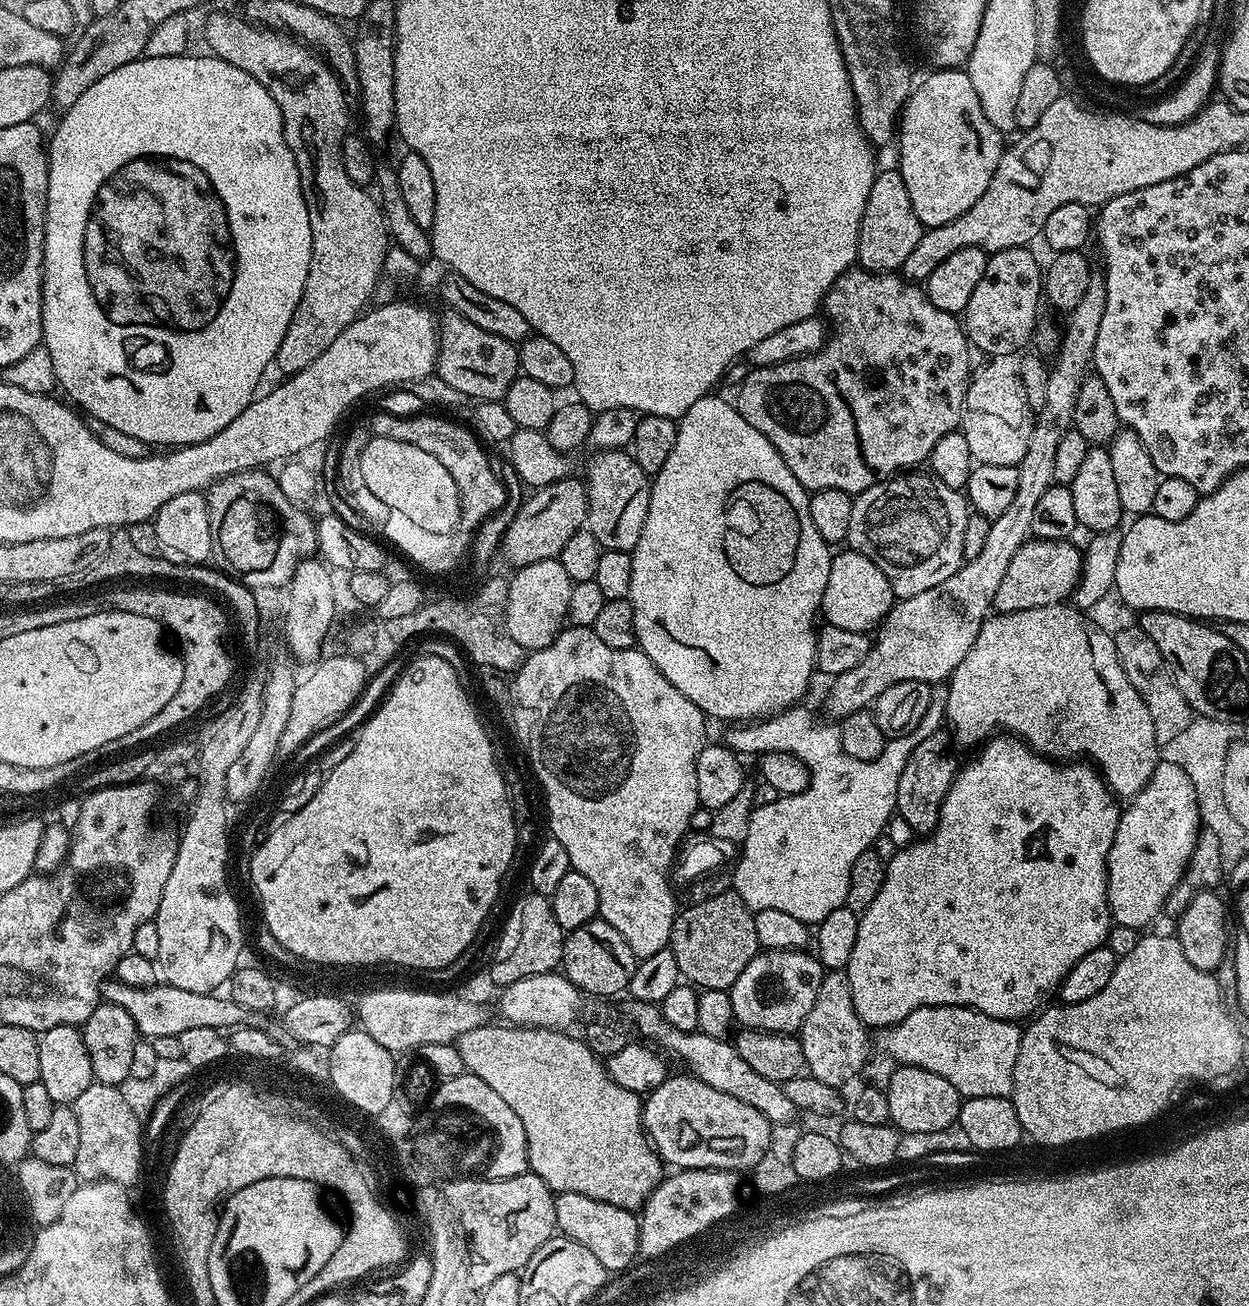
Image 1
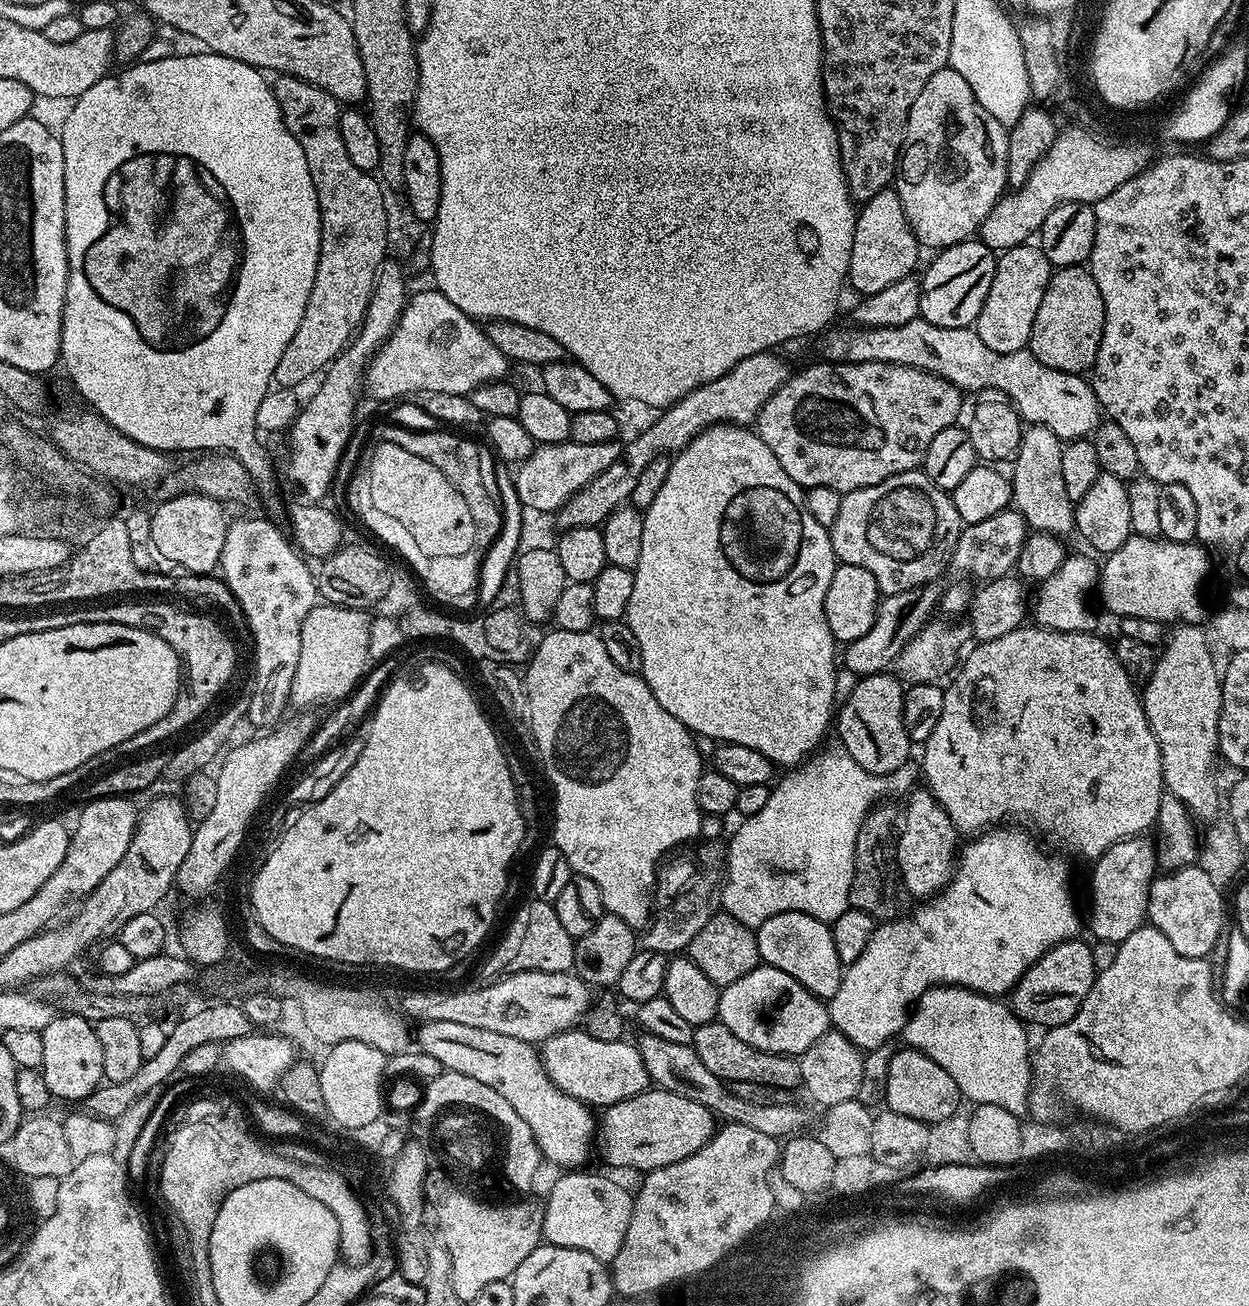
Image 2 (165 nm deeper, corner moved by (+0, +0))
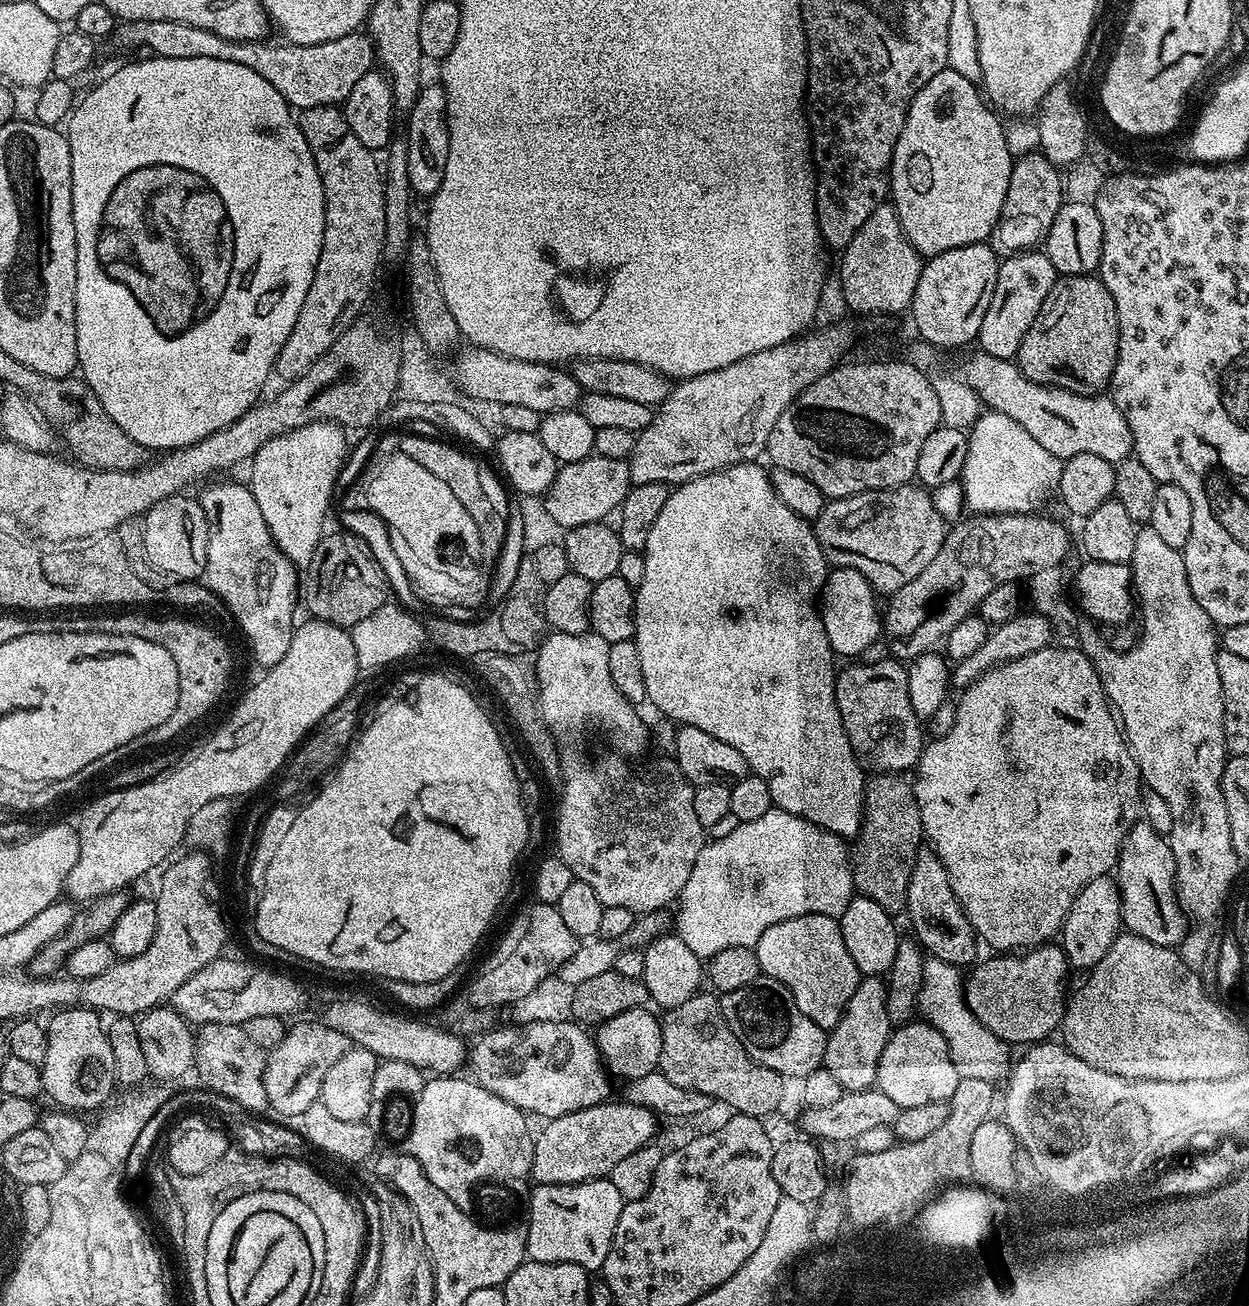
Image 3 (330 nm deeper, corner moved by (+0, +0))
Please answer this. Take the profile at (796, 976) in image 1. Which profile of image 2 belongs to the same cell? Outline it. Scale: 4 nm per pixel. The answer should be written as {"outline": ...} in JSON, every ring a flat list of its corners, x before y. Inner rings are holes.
{"outline":[[767,966,750,970,746,978,720,988,718,1020,738,1034,742,1042,758,1050,797,1058,830,1031,827,1003,806,990,802,982,790,978,790,974]]}

